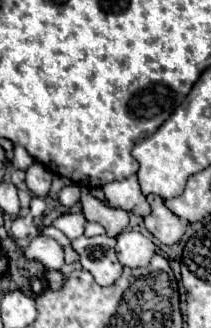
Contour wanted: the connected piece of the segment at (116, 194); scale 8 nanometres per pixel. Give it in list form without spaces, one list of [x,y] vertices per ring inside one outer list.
[[[129,176],[121,182],[111,182],[103,186],[103,192],[113,208],[123,208],[127,212],[137,212],[139,216],[147,216],[151,212],[149,202],[141,194],[137,176]]]

